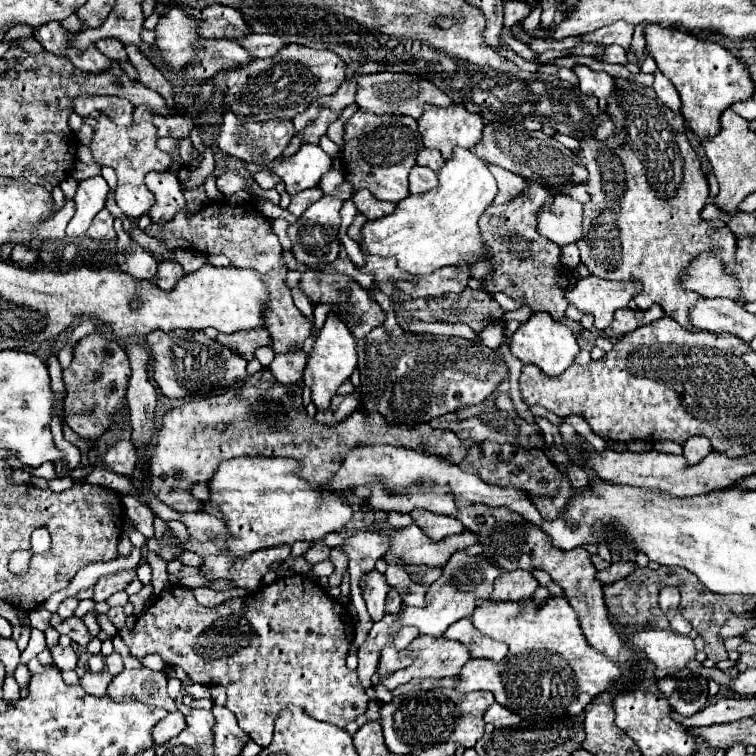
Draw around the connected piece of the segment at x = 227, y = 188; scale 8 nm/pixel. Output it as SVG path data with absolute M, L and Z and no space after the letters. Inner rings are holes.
M225 172L225 174L221 174L221 176L217 178L217 188L221 188L221 192L223 192L225 196L231 196L231 194L239 192L241 188L247 188L247 182L245 182L245 178L241 178L241 176L237 176L237 174Z

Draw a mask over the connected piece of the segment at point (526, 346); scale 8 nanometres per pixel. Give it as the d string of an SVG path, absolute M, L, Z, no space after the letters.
M535 312L521 328L511 336L511 354L517 356L523 364L539 366L547 376L559 376L573 364L579 346L573 332L559 320L553 320L547 312Z

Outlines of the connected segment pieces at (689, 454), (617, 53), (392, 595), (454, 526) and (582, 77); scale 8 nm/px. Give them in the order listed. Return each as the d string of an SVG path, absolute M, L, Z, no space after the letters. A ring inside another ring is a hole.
M693 436L685 442L683 446L683 456L687 458L687 462L693 466L693 464L699 464L707 454L711 452L711 444L709 440L705 440L703 436Z
M605 46L605 62L617 62L617 64L627 64L625 50L621 46Z
M391 588L389 590L389 594L387 594L387 604L385 604L385 612L387 614L395 614L399 608L401 608L401 604L403 604L403 600L401 600L401 596L399 596L399 592L395 590L395 588Z
M423 508L413 510L411 518L433 540L443 540L447 536L461 534L465 530L463 524L459 520L455 520L453 516L439 516L439 514L423 510Z
M573 66L573 72L579 78L579 88L585 94L591 94L599 100L599 108L607 108L607 96L613 92L615 80L607 72L593 72L587 66Z

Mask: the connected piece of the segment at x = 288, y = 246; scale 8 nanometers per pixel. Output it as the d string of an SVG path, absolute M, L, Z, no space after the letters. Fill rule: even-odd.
M273 220L271 224L273 224L273 232L277 234L277 238L279 238L279 242L281 242L283 250L287 250L287 252L293 252L293 244L291 244L291 240L289 240L289 236L287 236L289 222L285 222L285 220Z

